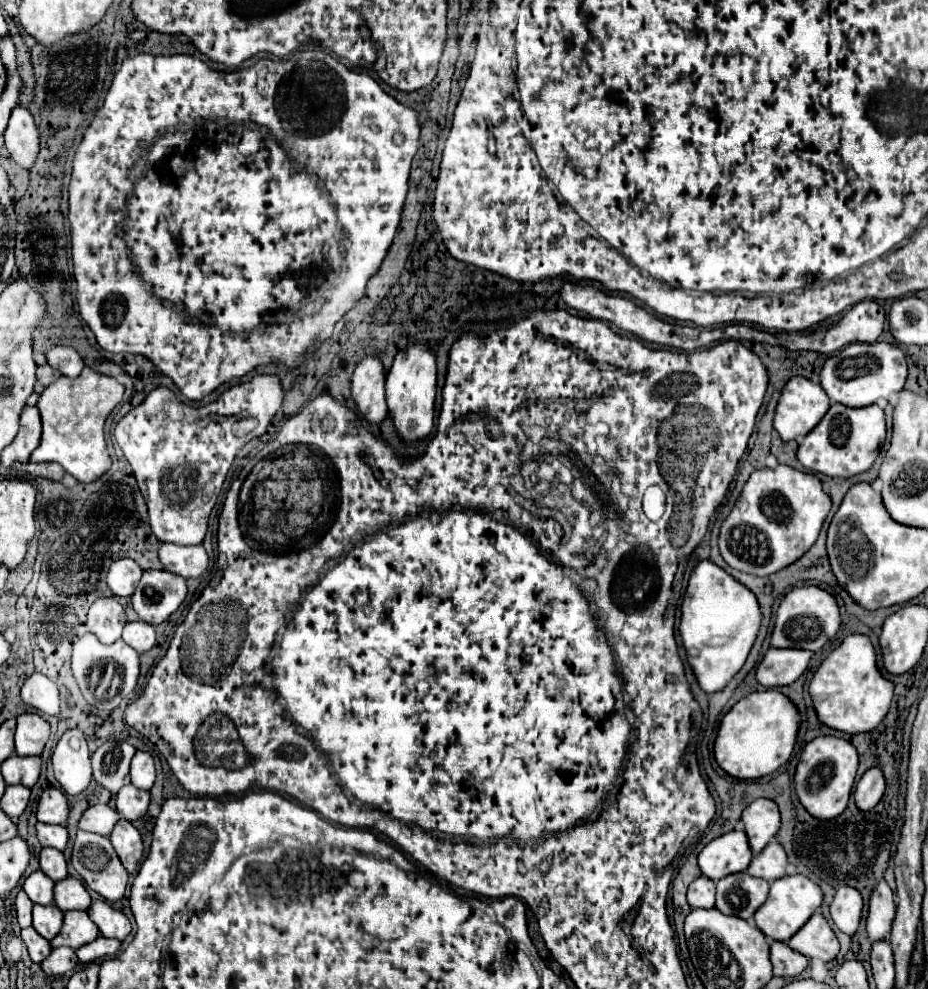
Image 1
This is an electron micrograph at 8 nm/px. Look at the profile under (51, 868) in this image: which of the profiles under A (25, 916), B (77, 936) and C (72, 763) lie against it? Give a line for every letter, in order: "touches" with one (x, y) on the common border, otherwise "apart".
A: apart
B: apart
C: apart

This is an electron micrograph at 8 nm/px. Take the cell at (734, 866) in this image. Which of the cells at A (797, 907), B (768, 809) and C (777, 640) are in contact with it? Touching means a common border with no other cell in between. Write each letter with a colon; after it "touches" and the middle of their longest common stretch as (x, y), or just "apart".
A: apart
B: touches (747, 839)
C: apart

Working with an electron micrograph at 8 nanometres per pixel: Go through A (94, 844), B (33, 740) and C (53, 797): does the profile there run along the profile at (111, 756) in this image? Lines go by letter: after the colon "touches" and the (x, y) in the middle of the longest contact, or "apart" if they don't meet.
A: apart
B: apart
C: apart

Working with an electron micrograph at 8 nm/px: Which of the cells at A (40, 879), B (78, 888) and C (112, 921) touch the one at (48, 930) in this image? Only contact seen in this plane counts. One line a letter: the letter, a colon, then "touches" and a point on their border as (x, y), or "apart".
A: touches (43, 904)
B: touches (58, 907)
C: apart

